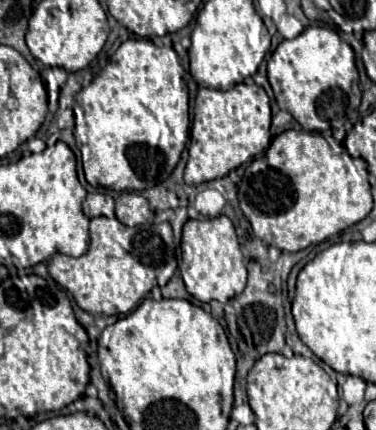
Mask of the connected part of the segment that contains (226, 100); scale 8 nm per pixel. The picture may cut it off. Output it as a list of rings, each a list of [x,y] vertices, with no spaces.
[[[239,83],[229,91],[199,89],[195,97],[195,115],[191,125],[189,159],[185,167],[185,183],[199,185],[225,177],[245,161],[261,155],[271,143],[271,105],[263,87],[255,83]]]

